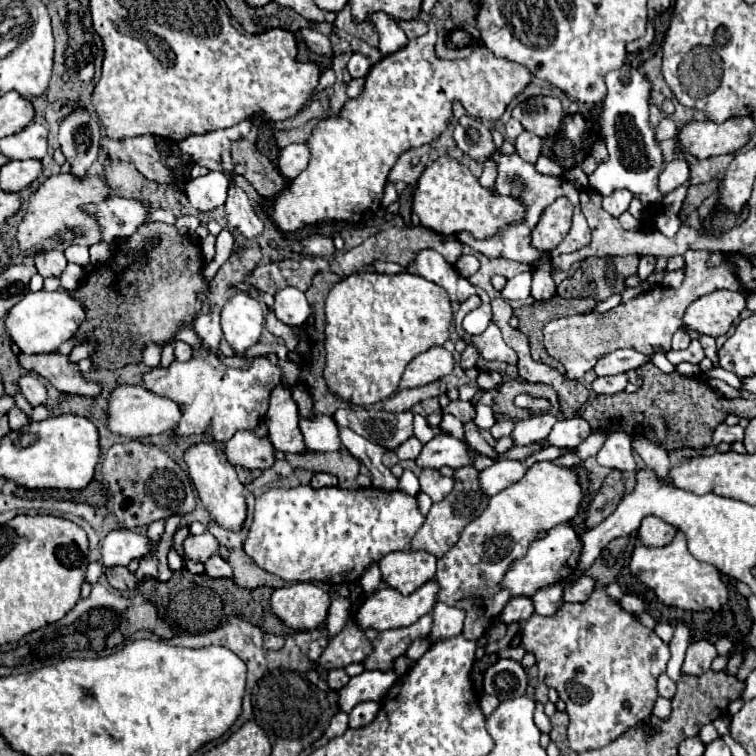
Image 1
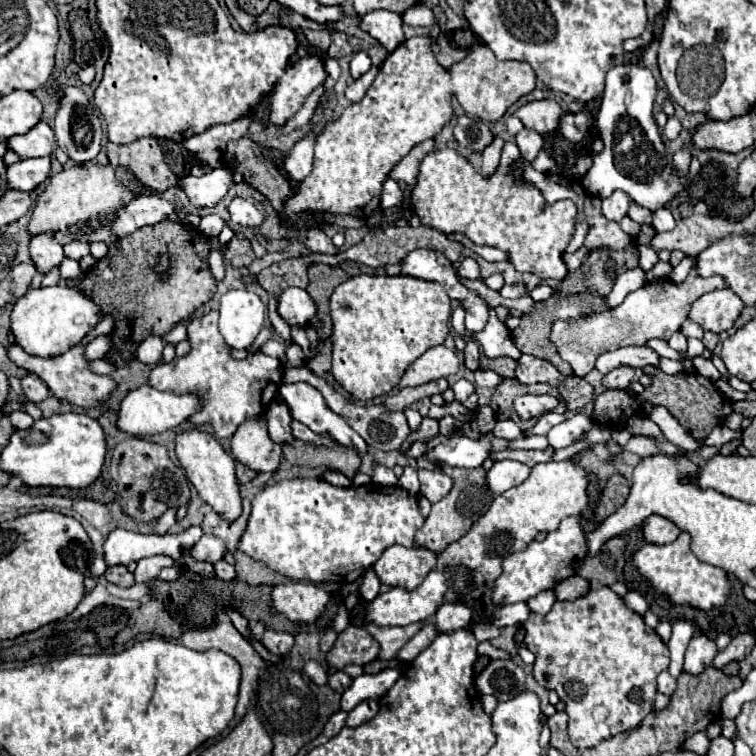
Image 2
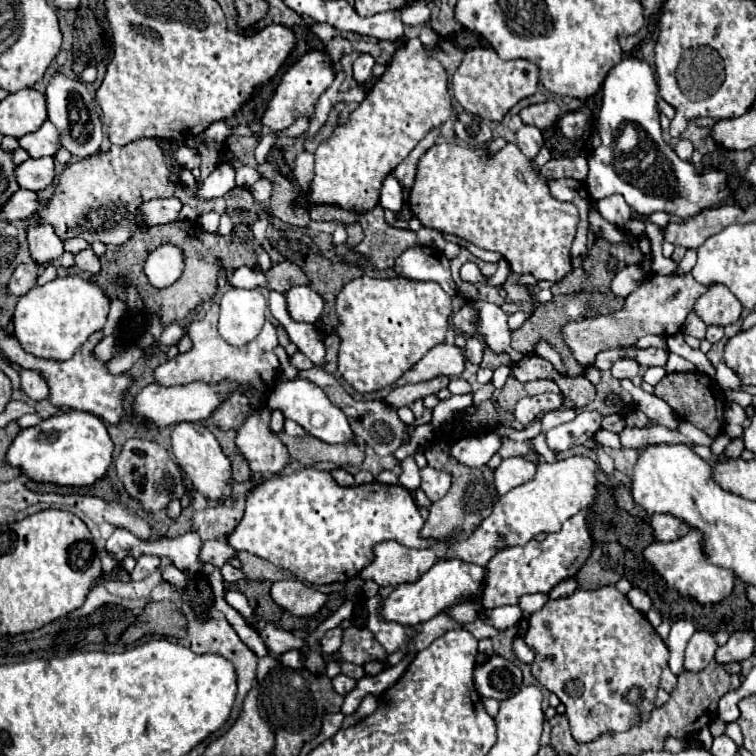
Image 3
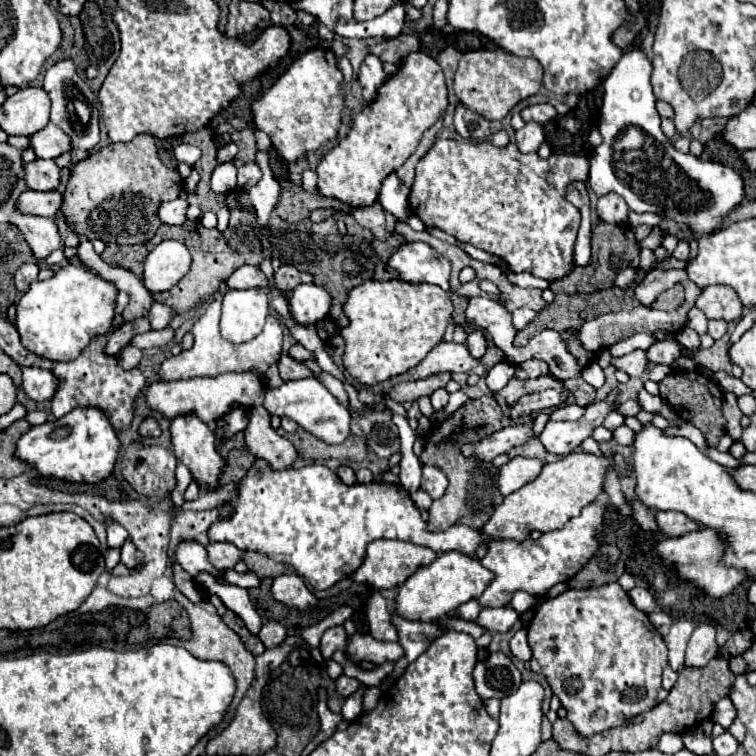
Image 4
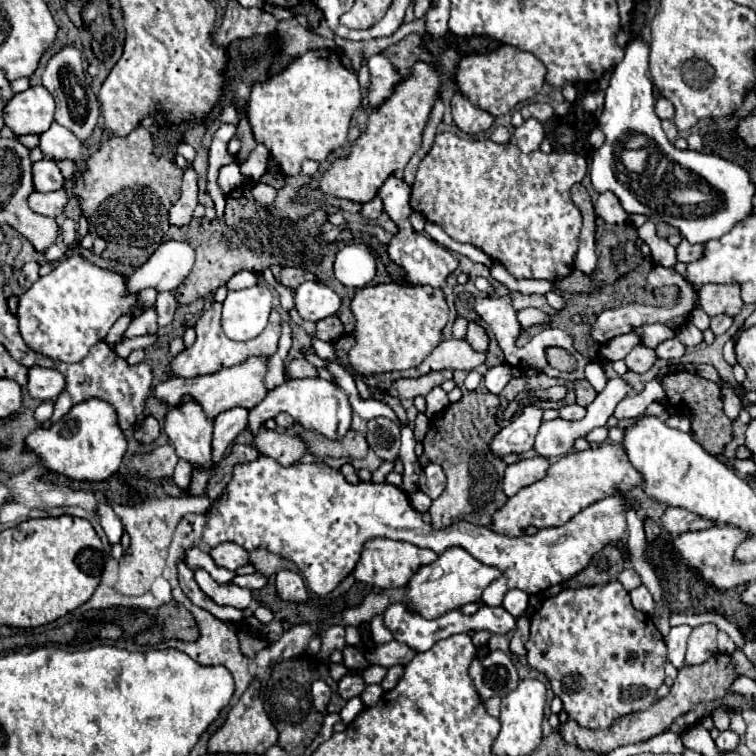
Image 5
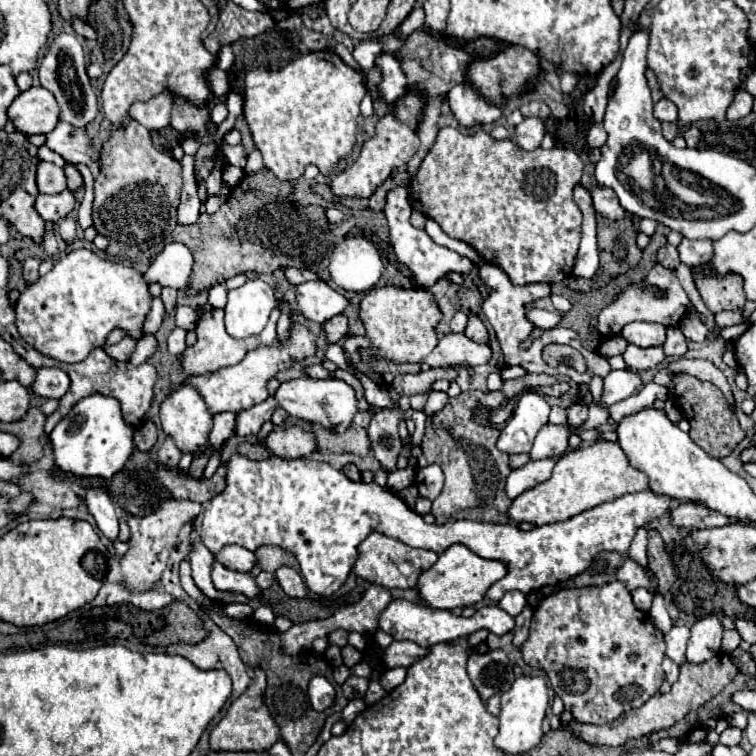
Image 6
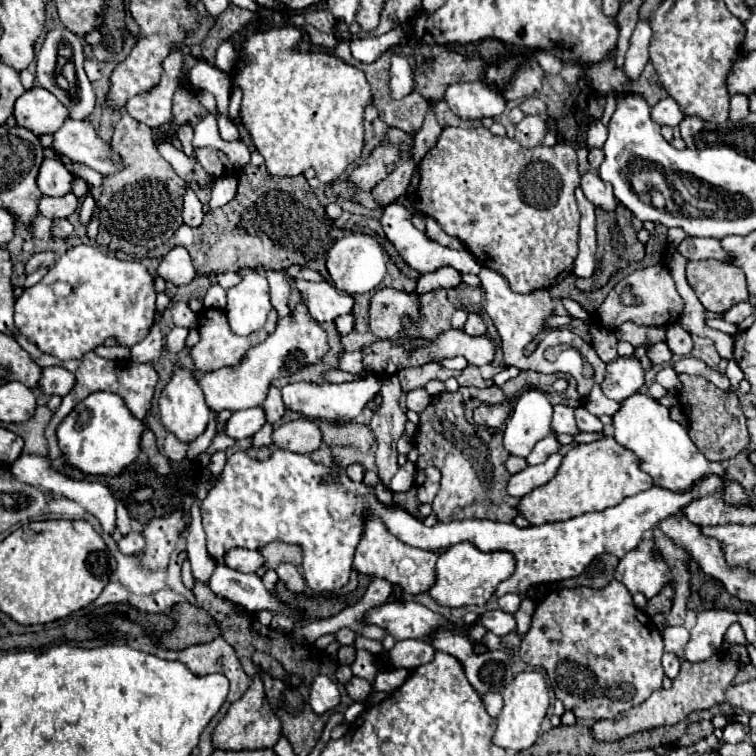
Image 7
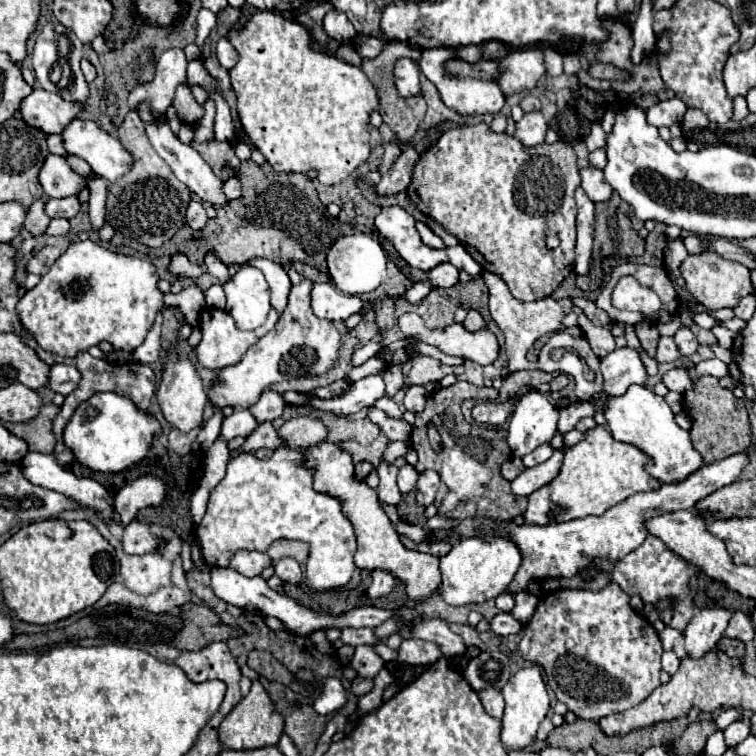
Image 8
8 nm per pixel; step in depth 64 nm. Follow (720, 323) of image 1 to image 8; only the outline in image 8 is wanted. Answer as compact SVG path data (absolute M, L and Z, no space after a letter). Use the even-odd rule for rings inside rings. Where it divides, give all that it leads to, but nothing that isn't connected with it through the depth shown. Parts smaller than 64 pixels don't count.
M704 252L700 256L688 256L682 262L682 276L686 280L688 292L704 304L708 310L718 310L718 308L734 308L740 298L748 296L754 292L752 282L750 282L750 270L744 264L736 264L730 260L720 258L714 252Z

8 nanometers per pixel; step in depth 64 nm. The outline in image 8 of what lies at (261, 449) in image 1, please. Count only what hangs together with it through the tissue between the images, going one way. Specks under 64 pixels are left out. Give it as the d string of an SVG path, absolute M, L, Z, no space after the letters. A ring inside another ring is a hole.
M308 416L292 418L278 428L278 436L282 438L282 442L288 448L296 448L296 450L308 450L324 442L326 434L328 434L326 426L320 420L314 420Z

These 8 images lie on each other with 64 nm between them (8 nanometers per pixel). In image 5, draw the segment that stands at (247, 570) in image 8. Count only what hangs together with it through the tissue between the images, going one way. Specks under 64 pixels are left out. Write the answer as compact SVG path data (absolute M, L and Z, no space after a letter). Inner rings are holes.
M226 542L226 544L218 544L218 548L210 548L210 556L212 560L228 570L236 570L238 566L248 564L248 552L244 548L240 548L238 544Z

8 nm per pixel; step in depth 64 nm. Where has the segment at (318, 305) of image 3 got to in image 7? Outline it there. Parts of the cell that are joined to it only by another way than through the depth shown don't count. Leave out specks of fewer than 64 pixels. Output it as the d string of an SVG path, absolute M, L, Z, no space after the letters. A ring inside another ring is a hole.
M298 280L296 288L316 322L332 322L342 314L350 314L354 300L350 294L336 290L330 282L306 282Z

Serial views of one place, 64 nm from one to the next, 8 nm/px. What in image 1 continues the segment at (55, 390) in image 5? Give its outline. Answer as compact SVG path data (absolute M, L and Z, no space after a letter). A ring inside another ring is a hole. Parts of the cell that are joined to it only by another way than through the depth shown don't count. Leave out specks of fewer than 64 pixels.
M22 376L18 380L22 396L30 402L30 406L40 406L46 402L46 388L36 376Z

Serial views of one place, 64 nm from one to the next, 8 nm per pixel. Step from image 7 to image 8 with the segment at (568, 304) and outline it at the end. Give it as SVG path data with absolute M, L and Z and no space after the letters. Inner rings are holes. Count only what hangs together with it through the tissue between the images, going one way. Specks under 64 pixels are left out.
M572 306L572 312L578 316L578 326L584 330L584 334L586 334L586 338L588 338L594 354L596 354L598 358L608 356L608 354L616 348L616 342L614 342L612 332L610 332L608 328L594 326L578 306Z

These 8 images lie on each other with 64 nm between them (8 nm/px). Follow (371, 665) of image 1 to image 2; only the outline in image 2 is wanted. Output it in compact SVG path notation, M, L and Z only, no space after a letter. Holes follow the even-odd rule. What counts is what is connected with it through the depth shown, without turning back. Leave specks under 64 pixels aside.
M418 622L418 624L410 624L410 626L388 626L388 628L380 628L374 624L366 626L366 632L370 632L370 636L380 644L380 654L378 660L392 660L398 656L400 648L424 626L426 622Z

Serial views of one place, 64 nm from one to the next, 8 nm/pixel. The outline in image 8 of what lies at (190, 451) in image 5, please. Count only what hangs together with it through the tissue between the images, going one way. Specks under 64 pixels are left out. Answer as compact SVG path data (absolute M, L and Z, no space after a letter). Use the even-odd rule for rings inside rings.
M170 352L170 356L168 356L168 362L164 366L162 384L156 392L156 398L158 398L158 404L160 404L164 418L168 420L168 424L172 428L178 428L180 432L190 432L190 430L200 428L204 424L204 408L208 404L204 384L200 380L200 376L196 374L194 364L186 358L180 358L176 352Z

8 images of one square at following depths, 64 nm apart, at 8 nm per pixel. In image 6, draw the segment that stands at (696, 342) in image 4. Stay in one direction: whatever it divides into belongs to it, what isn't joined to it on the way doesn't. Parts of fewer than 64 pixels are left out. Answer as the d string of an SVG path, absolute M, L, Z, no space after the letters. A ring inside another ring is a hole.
M688 306L688 314L682 320L680 330L682 330L682 334L686 336L688 342L704 342L704 340L708 340L708 328L706 328L706 324L702 324L698 320L696 310L692 306Z

